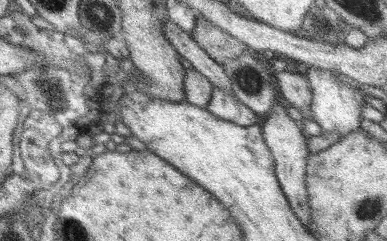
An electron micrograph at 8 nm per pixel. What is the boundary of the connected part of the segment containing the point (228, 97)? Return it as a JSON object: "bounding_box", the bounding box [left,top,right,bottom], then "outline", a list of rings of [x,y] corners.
{"bounding_box":[205,89,260,127],"outline":[[[212,89],[209,104],[205,109],[215,117],[234,125],[250,127],[260,123],[257,114],[240,103],[233,94],[224,93],[221,89]]]}

